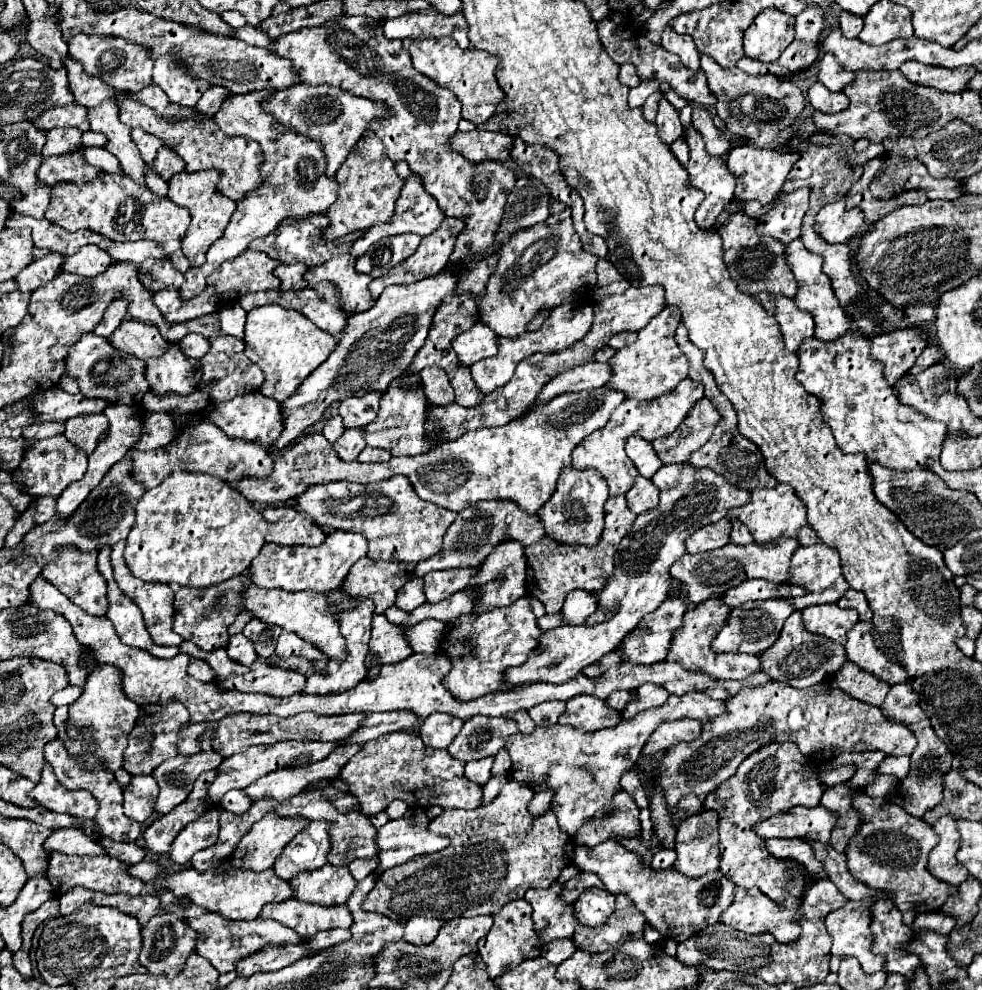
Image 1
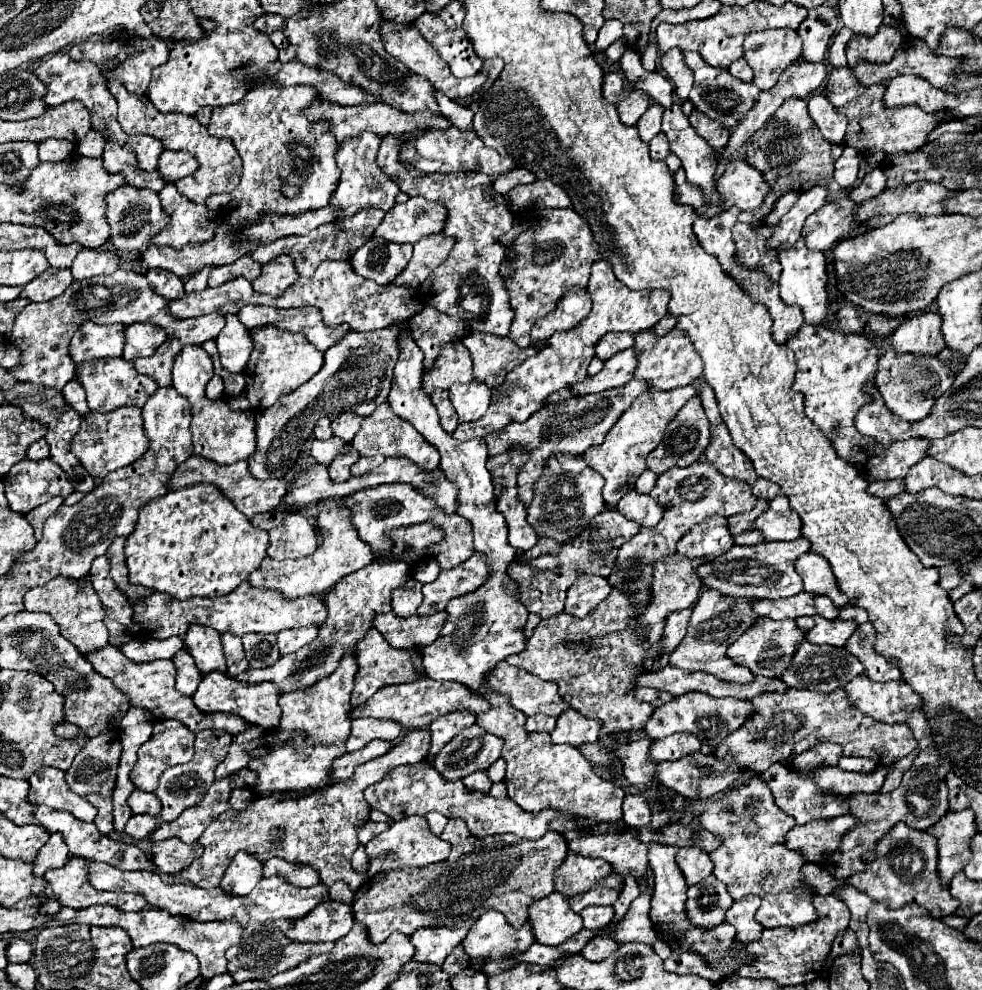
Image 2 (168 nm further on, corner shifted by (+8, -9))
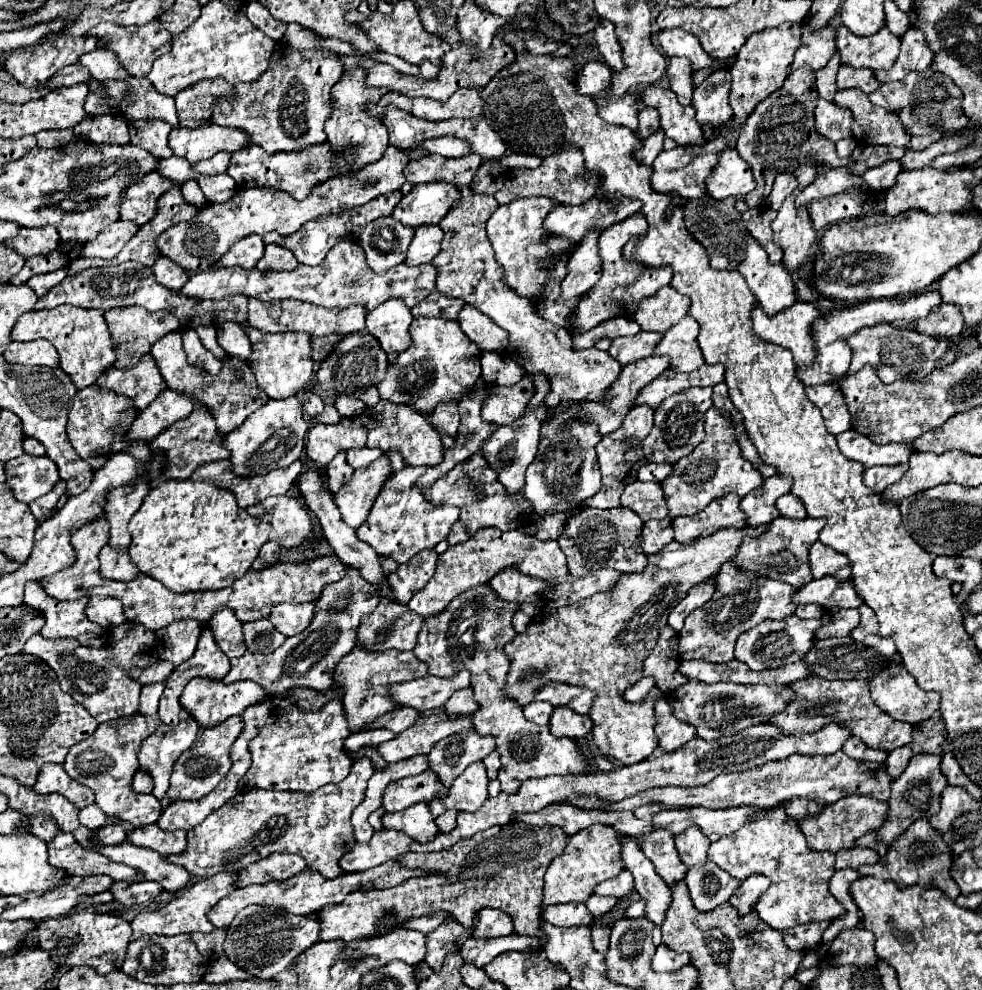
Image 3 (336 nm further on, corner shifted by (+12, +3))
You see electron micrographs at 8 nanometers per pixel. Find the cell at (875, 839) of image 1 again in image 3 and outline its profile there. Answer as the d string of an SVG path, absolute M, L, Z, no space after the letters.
M918 818L916 822L912 822L908 826L908 830L904 834L900 834L888 846L888 852L880 862L876 862L874 866L860 866L858 874L880 878L880 880L892 880L900 888L914 886L914 884L918 884L922 888L938 888L950 900L956 900L956 896L960 894L960 888L954 884L954 880L950 880L950 864L952 864L952 856L950 856L950 848L946 846L946 842L928 824L926 818Z

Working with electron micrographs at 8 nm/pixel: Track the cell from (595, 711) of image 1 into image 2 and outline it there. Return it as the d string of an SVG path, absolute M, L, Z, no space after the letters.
M566 710L562 716L558 716L558 724L552 732L554 744L570 744L574 748L582 744L590 744L598 740L602 724L598 720L584 718L576 710Z

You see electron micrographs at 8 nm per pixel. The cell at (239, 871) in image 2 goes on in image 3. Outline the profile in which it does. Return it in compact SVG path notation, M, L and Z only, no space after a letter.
M218 872L210 878L204 878L200 882L196 882L194 886L186 888L182 896L174 898L172 902L168 902L166 906L162 906L156 912L140 912L134 920L132 920L132 938L138 940L142 936L152 936L152 934L164 934L164 936L174 936L174 934L192 934L192 932L210 932L214 926L210 924L210 920L206 918L206 912L222 898L228 896L232 890L236 890L236 880L238 880L238 872Z

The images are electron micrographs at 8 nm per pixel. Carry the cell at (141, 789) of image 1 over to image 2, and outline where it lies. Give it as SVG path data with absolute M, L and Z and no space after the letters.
M134 790L128 798L128 804L132 808L134 814L152 814L152 816L158 816L160 814L160 800L156 798L156 794L150 794L150 792L142 792L142 790Z

